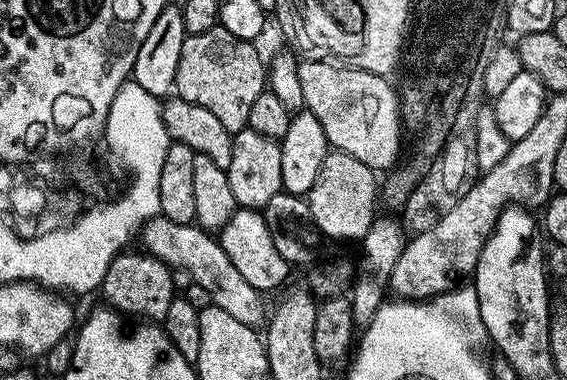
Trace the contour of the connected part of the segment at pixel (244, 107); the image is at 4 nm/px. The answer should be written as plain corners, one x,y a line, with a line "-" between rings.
218,26
205,30
205,34
184,35
181,62
177,62
174,95
185,102
193,102
193,106
202,106
203,109
209,110
221,121
221,126
225,126
225,130
229,130
232,134
246,128
253,101
257,98
257,94
265,90
265,60
259,57
255,47
252,41
233,38
229,30

